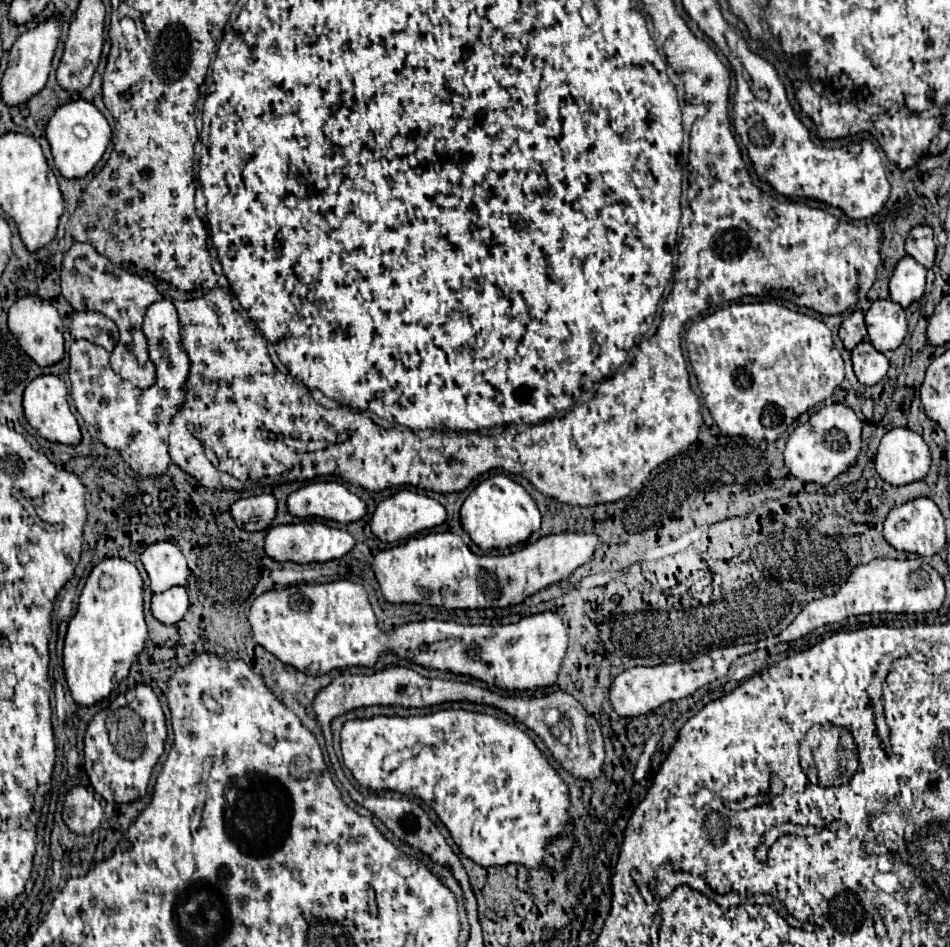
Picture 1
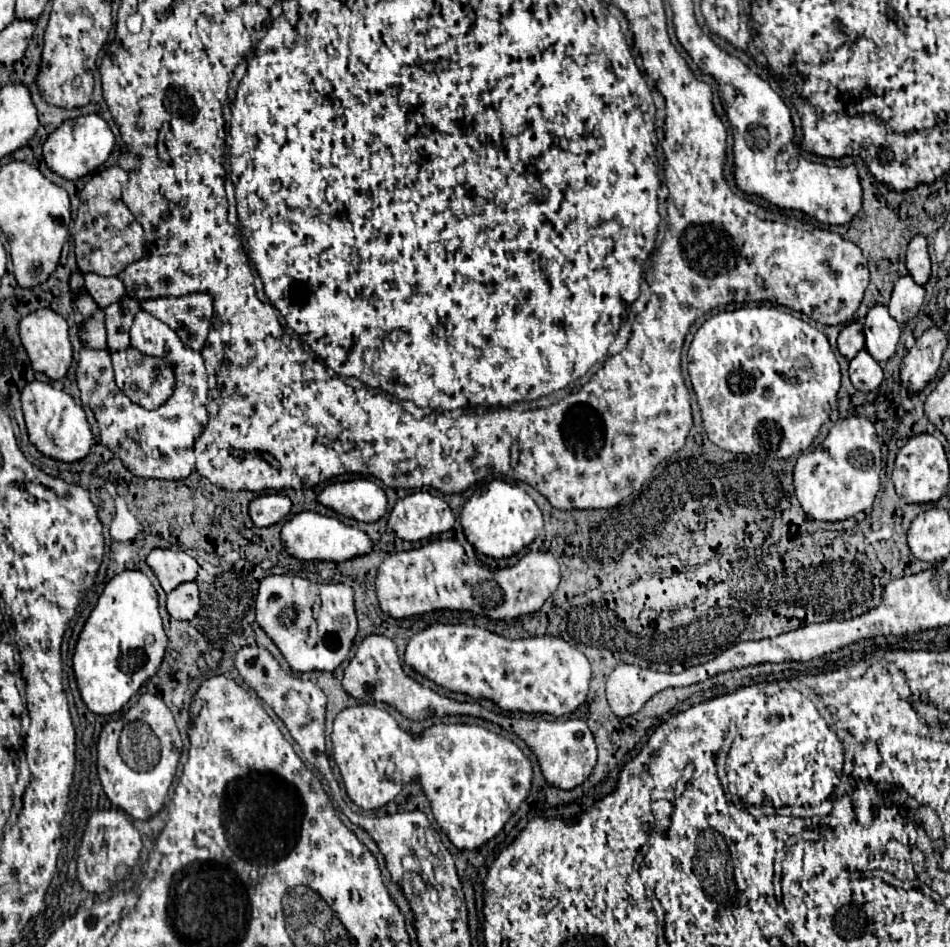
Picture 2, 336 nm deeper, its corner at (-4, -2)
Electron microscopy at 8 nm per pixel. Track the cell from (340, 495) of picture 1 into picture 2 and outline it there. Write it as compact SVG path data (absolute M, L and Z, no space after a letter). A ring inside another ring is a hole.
M371 480L333 482L317 496L317 500L323 506L359 522L375 522L387 510L383 488Z

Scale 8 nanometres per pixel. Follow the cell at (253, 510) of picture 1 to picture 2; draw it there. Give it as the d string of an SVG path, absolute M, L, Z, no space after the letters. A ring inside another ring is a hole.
M269 494L269 496L259 496L249 504L249 514L251 520L257 526L271 526L283 520L291 510L291 500L281 494Z

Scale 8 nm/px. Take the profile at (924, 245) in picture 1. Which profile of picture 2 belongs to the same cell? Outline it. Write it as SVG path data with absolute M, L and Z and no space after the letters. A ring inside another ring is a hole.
M915 236L907 248L907 270L913 280L923 286L931 274L931 260L927 254L927 242L923 236Z

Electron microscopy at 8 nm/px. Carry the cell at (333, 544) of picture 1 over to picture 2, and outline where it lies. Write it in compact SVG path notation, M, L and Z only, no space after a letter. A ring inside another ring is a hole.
M301 512L287 520L281 528L281 540L287 552L299 560L331 560L345 562L355 556L365 556L373 550L373 540L359 528L343 524L333 516L323 516L317 512Z

